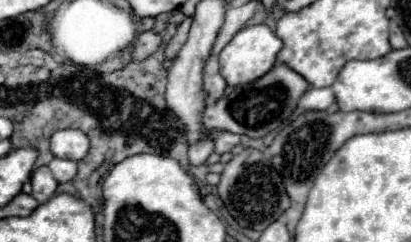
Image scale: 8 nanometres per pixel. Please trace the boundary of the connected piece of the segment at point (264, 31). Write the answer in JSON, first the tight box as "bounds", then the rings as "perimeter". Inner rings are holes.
{"bounds":[219,23,281,87],"perimeter":[[[265,23],[243,27],[233,35],[233,39],[219,53],[219,73],[233,87],[251,83],[253,79],[259,79],[261,75],[265,75],[269,67],[273,67],[279,51],[281,51],[281,39]]]}

